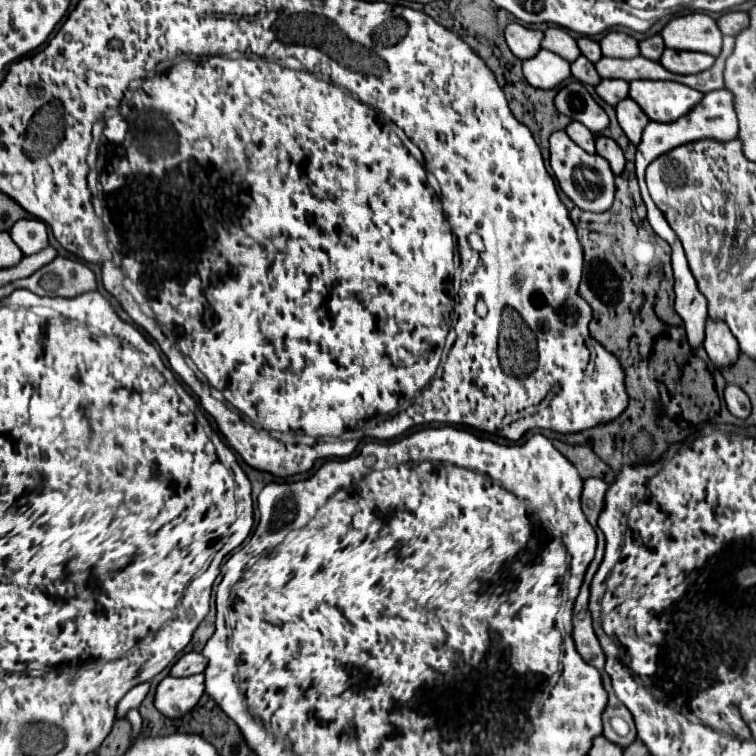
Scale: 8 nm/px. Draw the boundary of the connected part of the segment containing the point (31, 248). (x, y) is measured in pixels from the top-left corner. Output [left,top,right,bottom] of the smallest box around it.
[9,219,49,255]

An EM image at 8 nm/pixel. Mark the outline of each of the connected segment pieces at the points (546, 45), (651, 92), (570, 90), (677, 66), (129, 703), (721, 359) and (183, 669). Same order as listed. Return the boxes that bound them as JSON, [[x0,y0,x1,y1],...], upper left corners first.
[[541,27,579,63],[629,81,703,121],[555,81,609,133],[659,49,715,75],[117,683,149,719],[703,319,739,367],[171,653,207,677]]

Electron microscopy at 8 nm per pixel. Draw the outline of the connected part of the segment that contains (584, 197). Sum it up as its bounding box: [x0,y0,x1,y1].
[549,131,613,213]

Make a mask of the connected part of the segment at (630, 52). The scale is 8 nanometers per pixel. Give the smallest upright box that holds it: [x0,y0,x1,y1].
[601,31,639,59]

